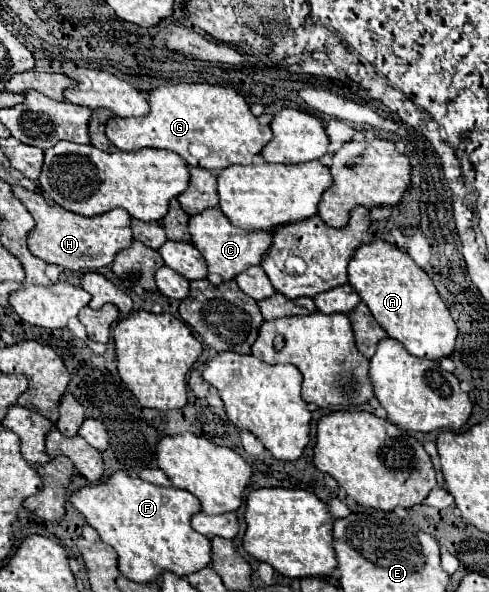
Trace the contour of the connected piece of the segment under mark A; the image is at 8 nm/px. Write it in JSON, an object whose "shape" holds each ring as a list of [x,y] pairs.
{"shape":[[[377,238],[355,252],[349,266],[349,284],[369,306],[371,314],[383,326],[387,336],[399,340],[407,352],[435,362],[453,354],[457,326],[433,280],[411,260],[409,254],[401,252],[387,240]]]}

